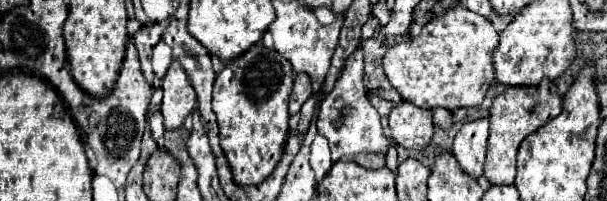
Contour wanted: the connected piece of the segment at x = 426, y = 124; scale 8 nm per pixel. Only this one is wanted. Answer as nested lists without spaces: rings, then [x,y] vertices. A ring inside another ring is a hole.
[[[400,102],[388,114],[388,130],[394,144],[408,150],[422,150],[430,144],[430,138],[434,134],[432,112],[410,102]]]

